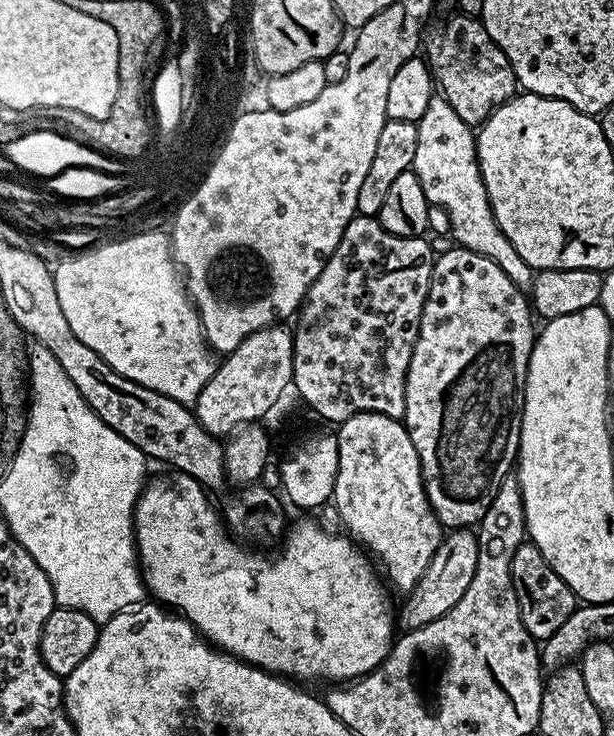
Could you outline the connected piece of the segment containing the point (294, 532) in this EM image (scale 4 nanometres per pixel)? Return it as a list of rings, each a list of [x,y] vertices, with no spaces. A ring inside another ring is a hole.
[[[172,470],[167,474],[169,476],[160,476],[157,480],[152,478],[145,483],[144,490],[140,493],[136,503],[137,512],[134,514],[134,522],[136,523],[136,555],[140,570],[144,573],[144,586],[151,595],[153,592],[157,596],[153,597],[161,605],[171,606],[173,609],[179,610],[184,619],[191,622],[200,635],[209,644],[219,648],[220,651],[237,656],[238,659],[244,660],[247,664],[252,664],[256,668],[264,668],[267,672],[275,672],[276,675],[285,678],[295,678],[300,682],[306,682],[304,680],[351,682],[365,676],[367,672],[374,671],[378,665],[384,662],[388,657],[388,651],[392,649],[394,643],[394,635],[392,636],[392,630],[394,631],[394,606],[392,608],[391,602],[388,601],[389,589],[386,587],[377,565],[370,559],[369,553],[361,548],[355,540],[344,534],[331,536],[322,525],[315,524],[312,520],[300,520],[293,528],[291,525],[287,529],[286,535],[283,537],[283,540],[285,539],[284,549],[277,556],[263,556],[260,553],[263,551],[249,550],[241,541],[230,535],[221,513],[217,509],[216,512],[212,509],[212,504],[208,501],[210,496],[204,485],[198,483],[193,476],[188,476],[184,472]],[[156,508],[164,508],[164,516],[160,516],[160,512]]]

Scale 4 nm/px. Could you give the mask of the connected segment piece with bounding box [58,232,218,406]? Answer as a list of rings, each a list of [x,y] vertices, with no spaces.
[[[137,232],[134,239],[128,240],[124,244],[118,244],[116,248],[102,248],[97,243],[95,246],[81,251],[79,255],[84,260],[84,296],[78,296],[80,278],[76,278],[76,282],[74,282],[76,296],[58,296],[62,314],[66,314],[66,322],[70,322],[70,330],[74,330],[74,335],[81,342],[86,342],[86,346],[90,346],[90,350],[94,350],[94,354],[98,354],[98,358],[102,358],[114,370],[118,370],[118,374],[122,374],[122,378],[130,378],[130,382],[138,382],[138,386],[146,386],[146,390],[158,390],[158,394],[166,394],[166,398],[174,398],[174,402],[179,404],[195,405],[198,394],[202,394],[206,382],[210,382],[210,378],[216,372],[218,360],[208,346],[208,339],[204,337],[200,316],[192,304],[192,299],[188,296],[186,281],[176,261],[172,258],[171,246],[164,241],[164,236],[143,236]]]

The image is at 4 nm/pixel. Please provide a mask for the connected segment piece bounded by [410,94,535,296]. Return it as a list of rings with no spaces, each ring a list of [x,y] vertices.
[[[439,94],[430,98],[426,114],[422,114],[415,125],[418,130],[418,150],[414,150],[414,162],[410,171],[421,183],[429,205],[438,205],[446,212],[455,239],[453,241],[461,248],[490,257],[506,271],[506,276],[525,295],[531,295],[535,271],[502,234],[501,227],[494,218],[476,161],[476,132],[473,125],[462,122],[462,118],[458,118],[454,111],[454,106],[450,106],[450,102],[446,102],[446,98]]]

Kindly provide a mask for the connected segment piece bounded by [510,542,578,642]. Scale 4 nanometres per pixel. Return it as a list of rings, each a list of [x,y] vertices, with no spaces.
[[[525,542],[518,546],[518,550],[514,550],[510,572],[514,590],[518,594],[518,606],[522,610],[522,626],[526,626],[533,640],[548,640],[550,634],[554,634],[554,630],[558,630],[558,626],[562,626],[562,622],[566,622],[566,618],[570,618],[572,611],[578,607],[576,596],[570,586],[566,586],[566,582],[562,582],[562,578],[558,578],[558,574],[550,570],[550,562],[542,558],[542,550],[538,550],[538,546],[530,542]]]

